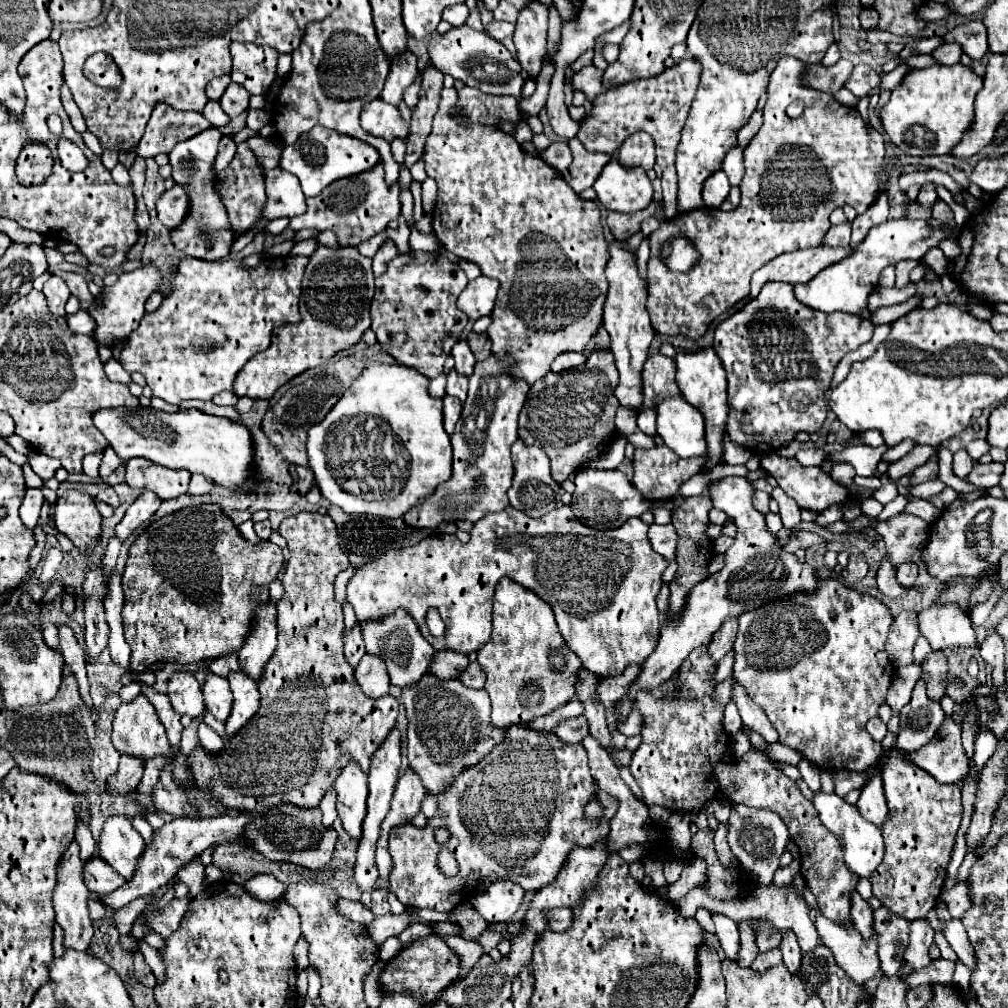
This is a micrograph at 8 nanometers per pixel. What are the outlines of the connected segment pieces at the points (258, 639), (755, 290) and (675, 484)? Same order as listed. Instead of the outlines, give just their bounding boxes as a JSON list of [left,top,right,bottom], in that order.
[[239,601,277,683],[749,247,853,299],[633,445,705,503]]

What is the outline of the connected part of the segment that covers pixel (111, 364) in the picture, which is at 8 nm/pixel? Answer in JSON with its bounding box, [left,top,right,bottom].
[105,359,131,385]

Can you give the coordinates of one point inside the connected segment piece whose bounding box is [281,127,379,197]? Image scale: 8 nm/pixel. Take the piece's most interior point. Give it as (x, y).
(320, 157)

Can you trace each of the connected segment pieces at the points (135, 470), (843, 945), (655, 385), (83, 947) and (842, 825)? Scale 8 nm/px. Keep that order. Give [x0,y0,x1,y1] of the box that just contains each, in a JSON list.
[[125,459,191,501],[817,913,879,985],[643,355,681,409],[53,843,93,951],[815,791,883,877]]

